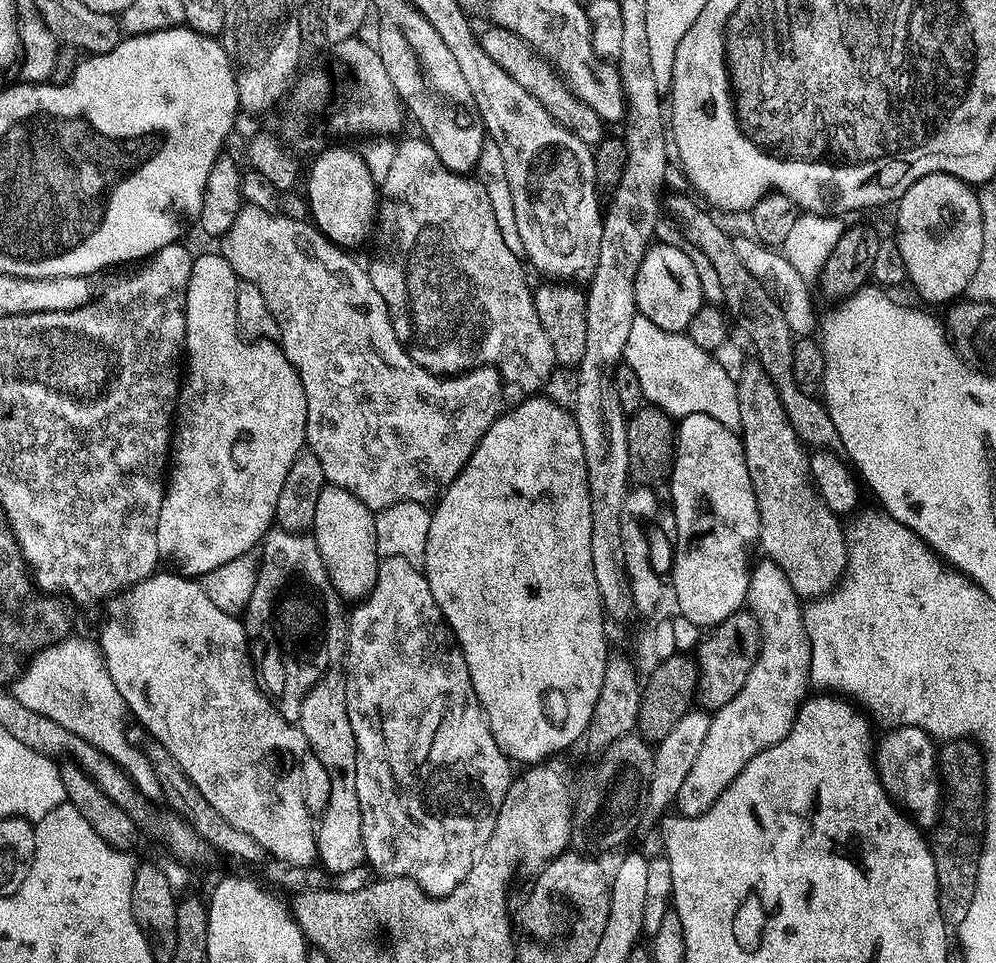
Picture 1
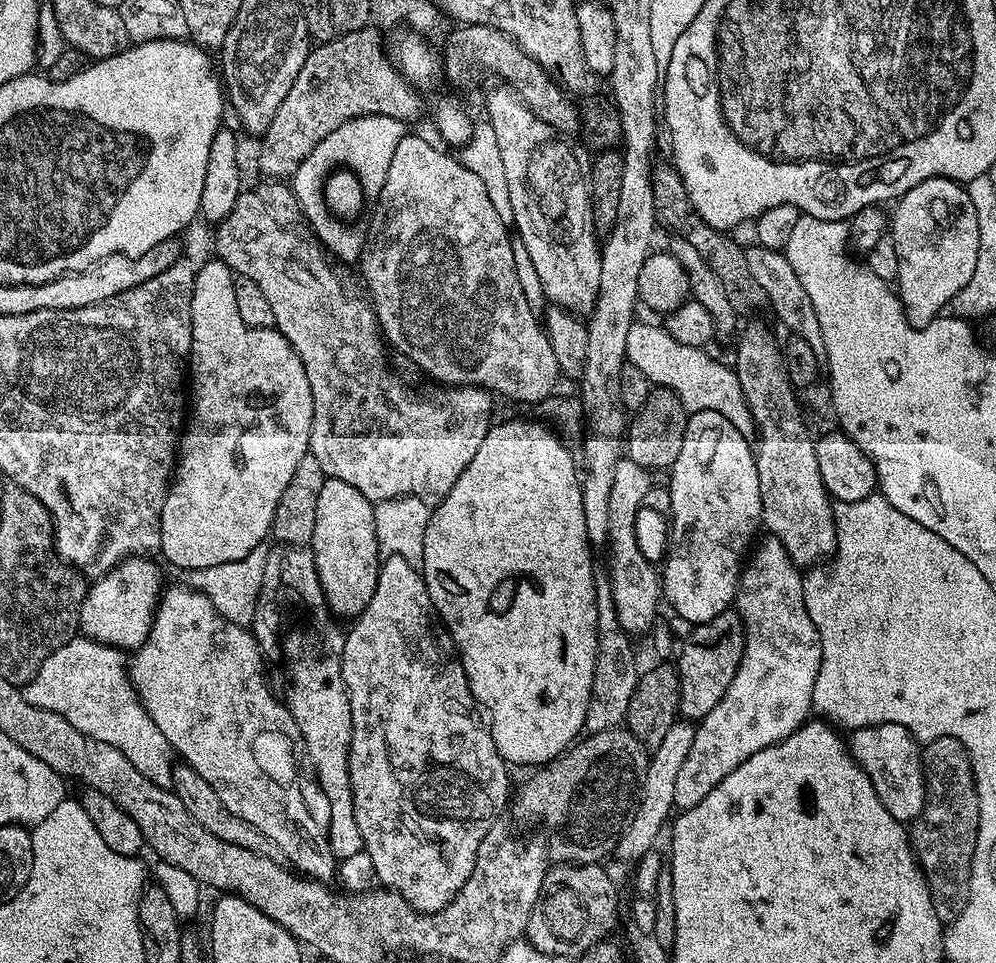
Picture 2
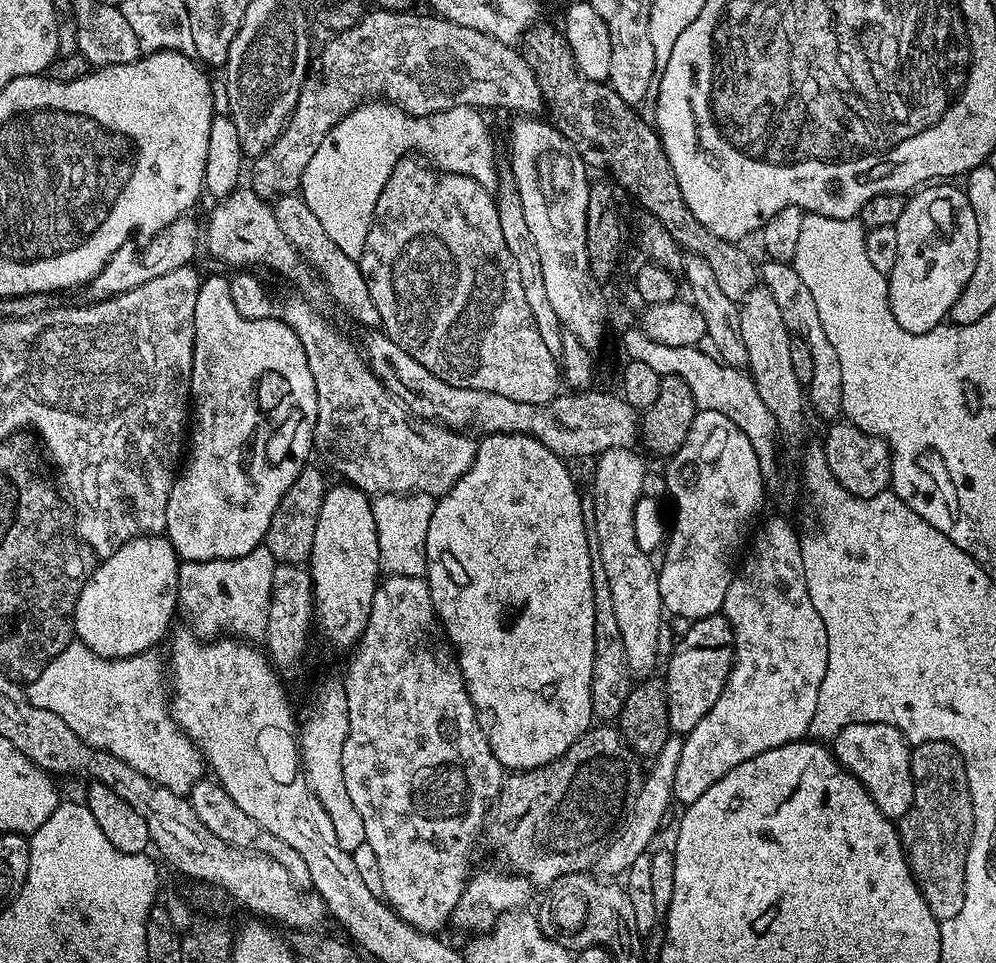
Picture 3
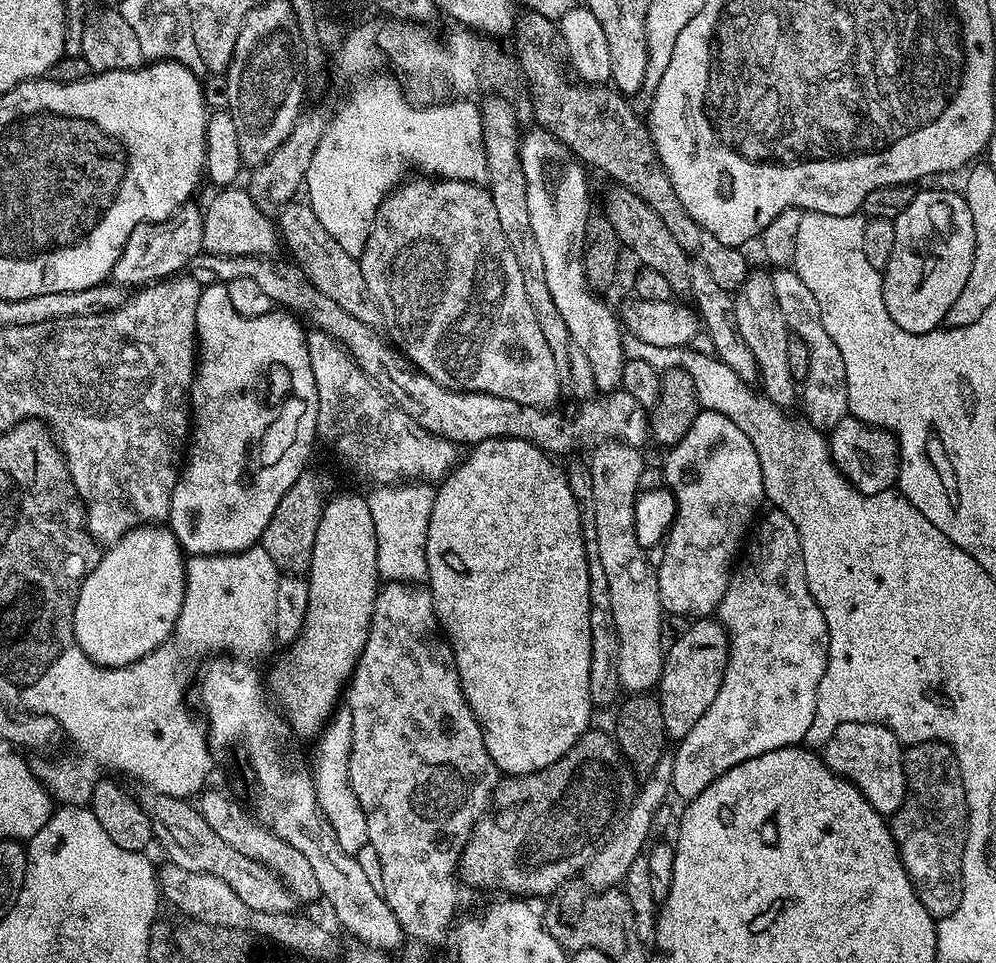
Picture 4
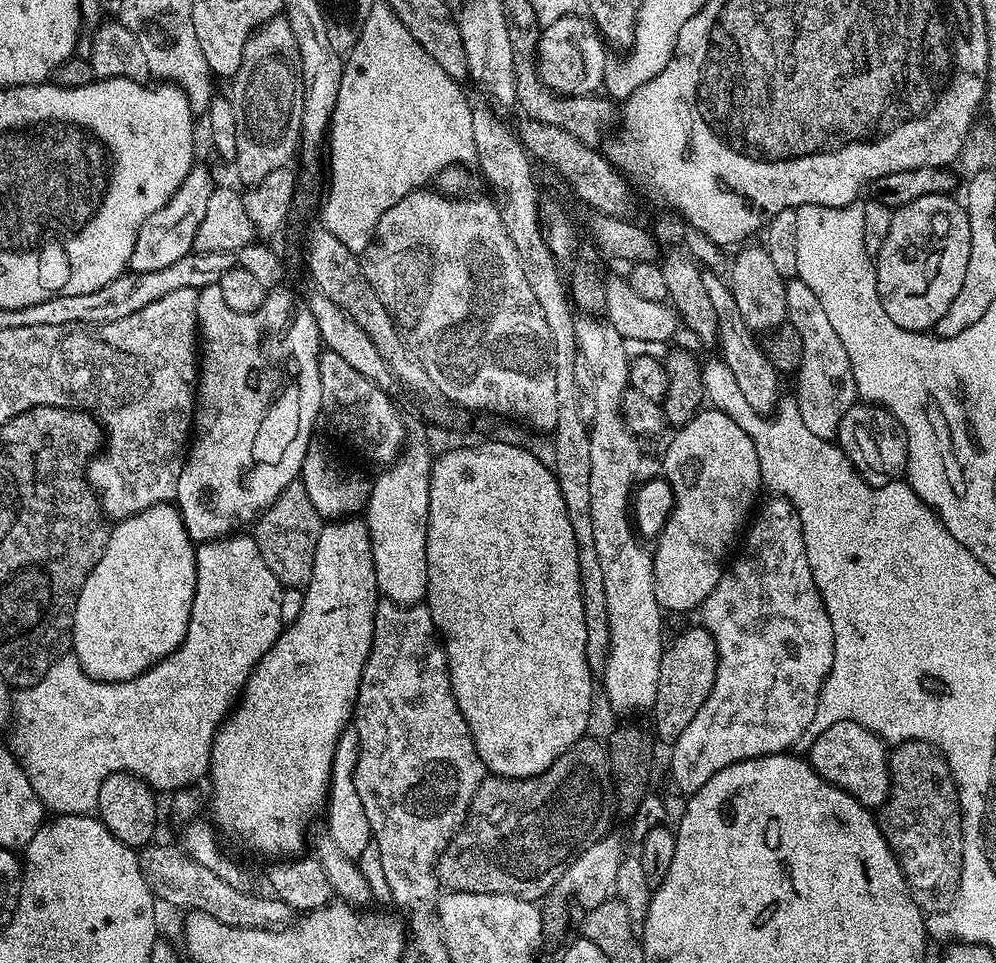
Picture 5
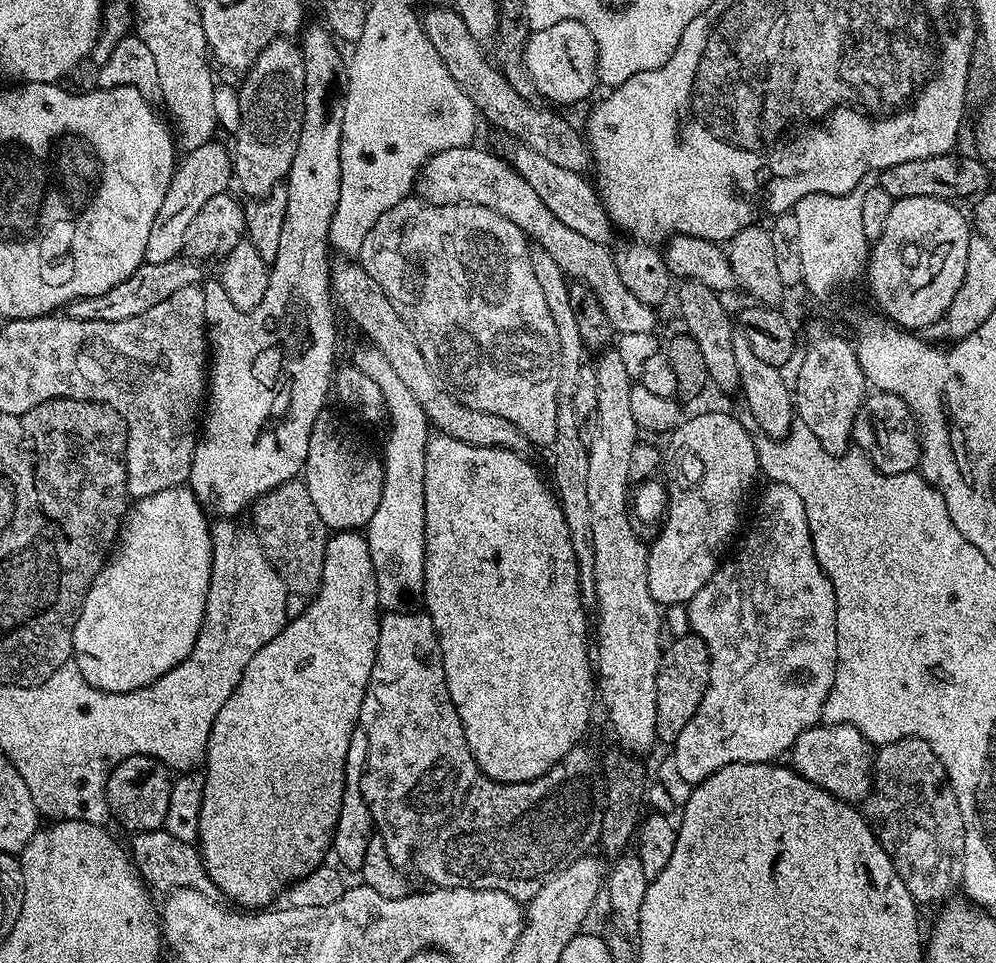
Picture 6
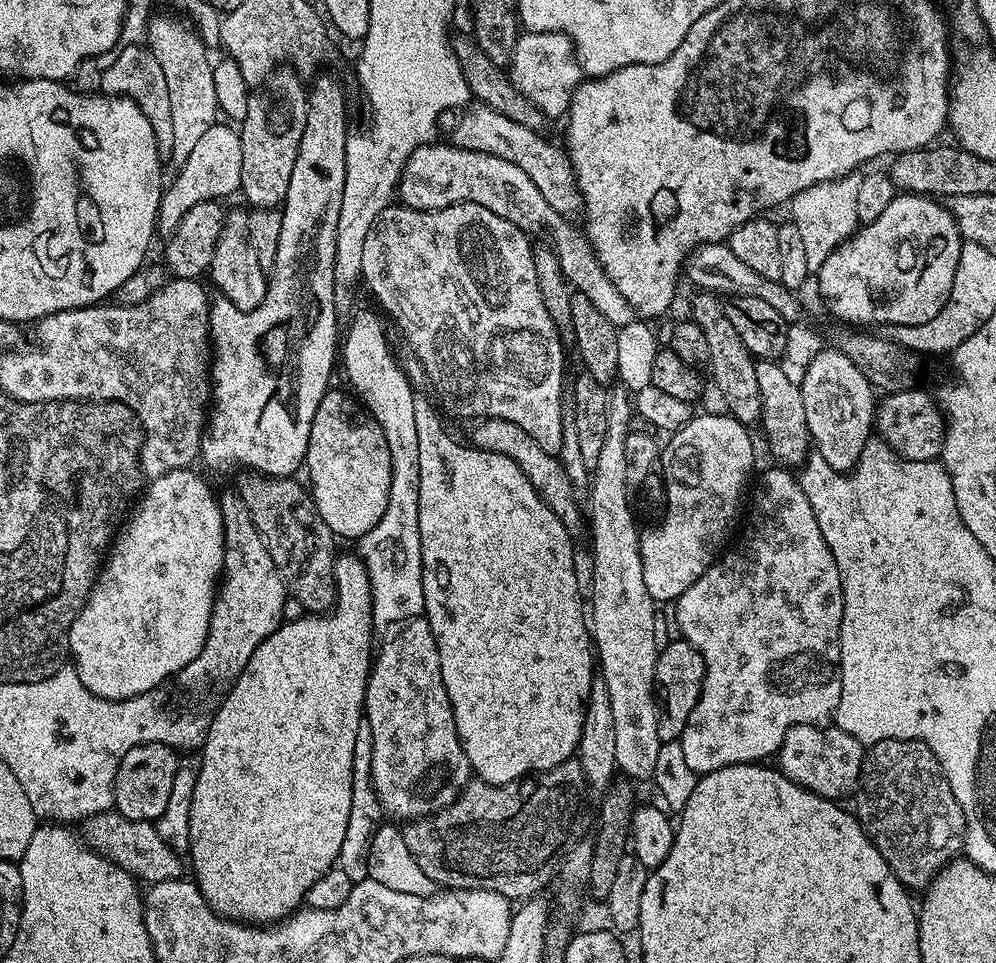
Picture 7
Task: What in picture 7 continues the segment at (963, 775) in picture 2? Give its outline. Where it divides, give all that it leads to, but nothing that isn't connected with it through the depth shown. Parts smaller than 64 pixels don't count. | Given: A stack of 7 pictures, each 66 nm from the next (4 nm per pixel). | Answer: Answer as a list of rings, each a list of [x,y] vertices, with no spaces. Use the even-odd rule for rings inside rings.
[[[890,738],[871,745],[864,753],[855,800],[856,819],[892,873],[909,890],[927,889],[934,877],[964,852],[966,818],[962,806],[954,798],[938,758],[920,740]]]

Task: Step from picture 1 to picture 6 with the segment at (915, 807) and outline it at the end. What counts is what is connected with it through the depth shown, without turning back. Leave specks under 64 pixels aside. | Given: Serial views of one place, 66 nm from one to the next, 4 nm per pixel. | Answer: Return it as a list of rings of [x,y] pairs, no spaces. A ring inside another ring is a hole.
[[[821,722],[815,728],[807,728],[792,743],[791,756],[790,764],[796,773],[831,796],[837,796],[853,806],[868,797],[868,791],[872,788],[874,745],[854,726]]]

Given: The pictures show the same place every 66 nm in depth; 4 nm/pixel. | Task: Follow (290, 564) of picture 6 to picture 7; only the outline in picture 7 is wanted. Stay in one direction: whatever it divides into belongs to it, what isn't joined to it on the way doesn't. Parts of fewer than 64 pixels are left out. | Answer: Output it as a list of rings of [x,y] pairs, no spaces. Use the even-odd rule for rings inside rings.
[[[248,474],[238,487],[238,493],[245,500],[246,510],[254,518],[254,526],[264,538],[270,558],[282,578],[287,595],[293,600],[302,602],[305,613],[319,614],[328,611],[336,603],[336,579],[334,566],[338,555],[337,537],[333,536],[330,526],[322,522],[322,514],[318,514],[316,503],[312,501],[311,491],[296,478],[287,476],[262,476]]]

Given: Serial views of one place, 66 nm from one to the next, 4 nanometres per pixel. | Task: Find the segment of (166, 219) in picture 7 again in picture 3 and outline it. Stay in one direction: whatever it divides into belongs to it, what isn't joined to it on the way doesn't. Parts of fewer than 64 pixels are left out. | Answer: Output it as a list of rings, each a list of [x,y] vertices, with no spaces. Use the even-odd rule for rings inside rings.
[[[195,215],[179,216],[170,226],[151,233],[141,248],[125,246],[111,256],[106,266],[95,278],[89,280],[86,291],[93,299],[107,299],[110,296],[121,296],[124,292],[134,290],[153,278],[162,278],[162,274],[170,274],[170,270],[187,268],[196,256],[196,247],[202,244],[202,228],[196,225]]]

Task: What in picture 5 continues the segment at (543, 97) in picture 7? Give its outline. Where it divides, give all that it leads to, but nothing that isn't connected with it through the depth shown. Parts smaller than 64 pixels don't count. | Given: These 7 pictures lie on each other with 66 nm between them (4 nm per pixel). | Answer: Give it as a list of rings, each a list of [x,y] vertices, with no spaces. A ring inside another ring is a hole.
[[[587,15],[558,18],[558,22],[543,25],[536,51],[536,69],[542,80],[561,96],[591,96],[596,87],[603,85],[604,74],[610,67],[607,50],[600,29]]]

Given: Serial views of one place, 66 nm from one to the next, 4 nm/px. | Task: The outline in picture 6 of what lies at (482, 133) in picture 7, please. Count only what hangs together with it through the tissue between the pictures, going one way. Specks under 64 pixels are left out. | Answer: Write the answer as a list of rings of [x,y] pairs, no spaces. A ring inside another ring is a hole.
[[[517,145],[516,148],[512,156],[510,155],[511,163],[516,173],[526,178],[530,186],[534,186],[534,194],[542,198],[542,206],[546,206],[546,210],[550,210],[550,214],[554,214],[554,218],[558,218],[562,226],[570,226],[570,230],[582,234],[582,238],[590,238],[590,242],[611,245],[614,235],[612,219],[606,214],[604,204],[600,201],[600,193],[594,187],[593,181],[586,180],[588,178],[579,172],[557,166],[550,158],[545,158],[524,145]]]

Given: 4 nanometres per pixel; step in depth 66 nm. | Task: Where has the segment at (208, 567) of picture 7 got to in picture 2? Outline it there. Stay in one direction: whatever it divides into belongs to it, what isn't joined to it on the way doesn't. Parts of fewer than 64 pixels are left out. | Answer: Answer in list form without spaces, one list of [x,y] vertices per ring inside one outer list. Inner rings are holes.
[[[129,558],[120,561],[111,572],[99,577],[87,589],[80,611],[80,632],[117,650],[135,650],[144,643],[152,629],[152,617],[162,595],[160,568],[152,558]]]

